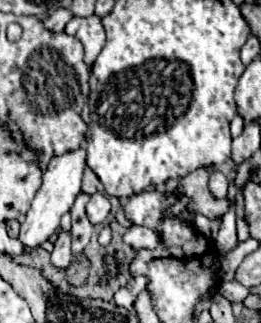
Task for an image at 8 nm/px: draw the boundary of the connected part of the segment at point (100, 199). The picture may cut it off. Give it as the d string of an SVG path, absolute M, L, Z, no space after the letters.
M94 193L86 205L86 213L88 213L88 219L98 225L98 223L104 223L108 213L110 213L110 201L106 195L102 193Z

